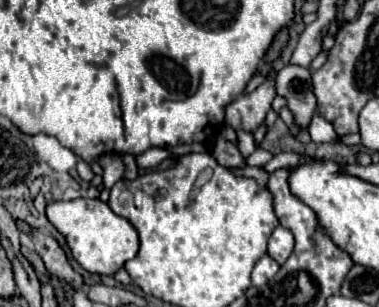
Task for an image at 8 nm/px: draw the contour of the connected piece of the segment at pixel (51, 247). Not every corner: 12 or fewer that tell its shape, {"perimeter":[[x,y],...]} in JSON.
{"perimeter":[[16,220],[18,230],[30,238],[46,270],[60,282],[82,286],[64,250],[52,236]]}

